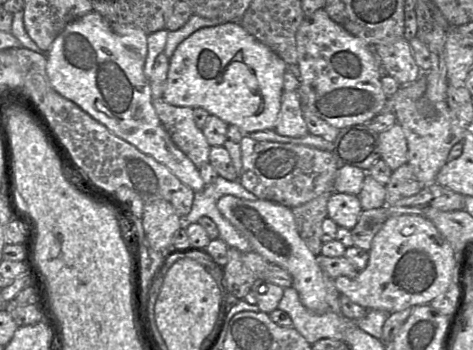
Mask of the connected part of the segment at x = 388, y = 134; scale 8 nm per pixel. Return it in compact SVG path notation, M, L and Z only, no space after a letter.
M395 123L390 128L378 134L379 154L391 170L396 170L399 166L408 161L407 140L402 126Z

